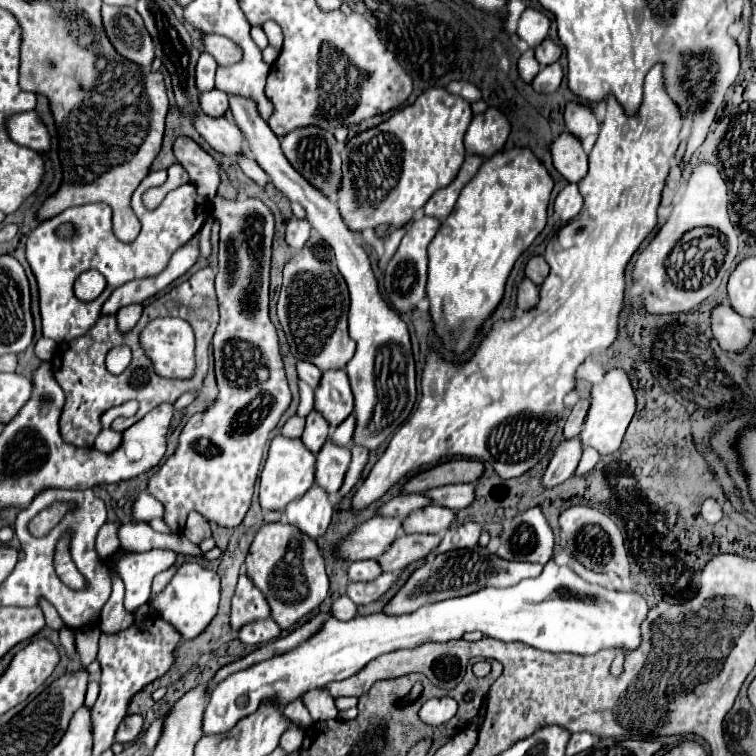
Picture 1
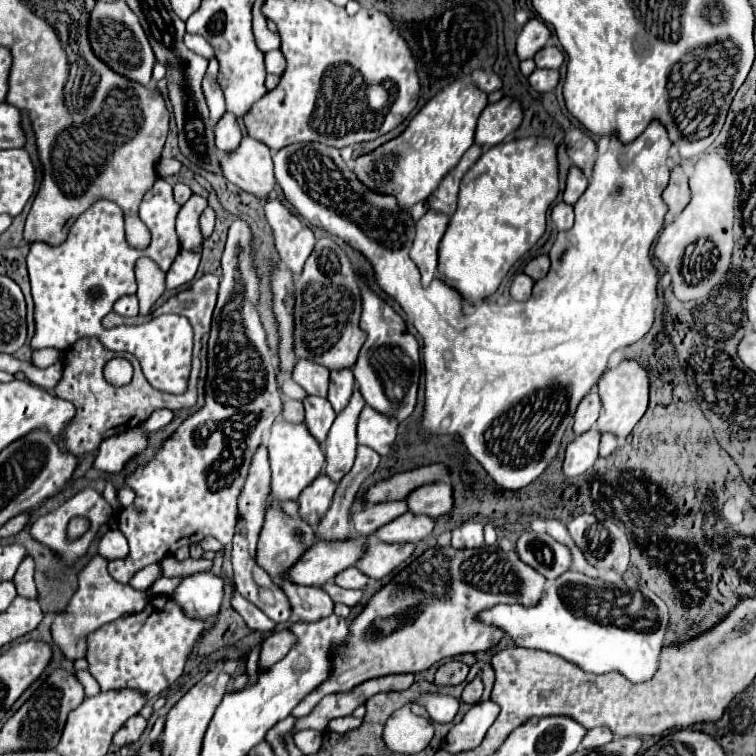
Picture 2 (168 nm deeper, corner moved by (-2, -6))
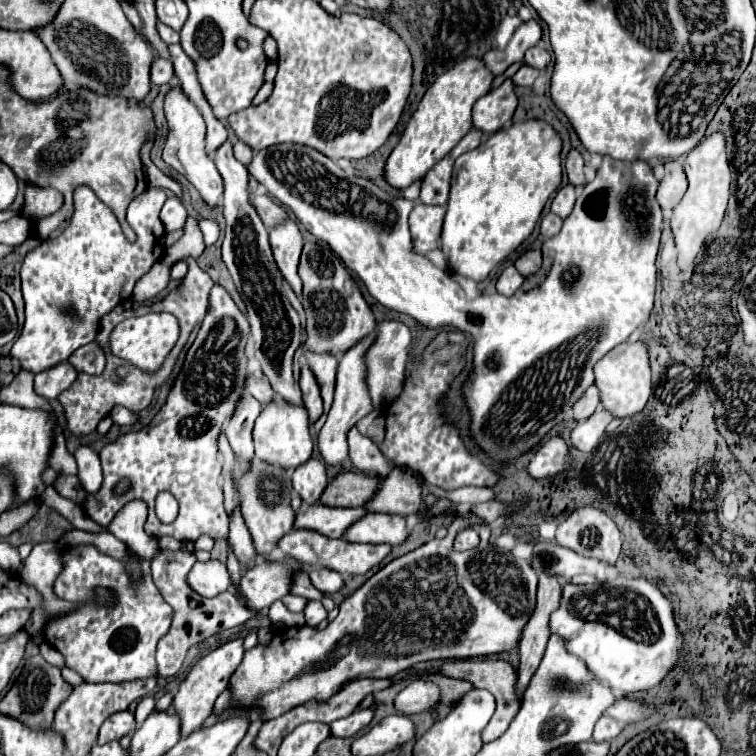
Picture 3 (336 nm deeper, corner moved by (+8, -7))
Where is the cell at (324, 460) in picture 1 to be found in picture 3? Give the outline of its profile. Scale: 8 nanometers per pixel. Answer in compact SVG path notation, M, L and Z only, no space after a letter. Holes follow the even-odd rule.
M368 334L364 336L364 340L356 342L356 346L352 346L348 352L344 352L340 356L338 362L338 376L336 376L336 392L334 392L334 404L328 412L326 424L320 430L318 436L318 448L320 454L324 458L324 462L328 464L340 464L348 458L348 442L346 442L346 434L348 430L360 420L364 418L364 414L368 414L368 410L374 410L370 394L368 394L368 384L366 384L366 364L364 364L364 356L368 352L368 348L372 346L376 334Z

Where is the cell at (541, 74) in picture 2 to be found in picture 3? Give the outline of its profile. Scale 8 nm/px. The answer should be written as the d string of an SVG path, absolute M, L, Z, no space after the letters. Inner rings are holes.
M522 64L520 70L512 76L512 82L516 86L532 86L536 78L538 78L538 70L532 68L532 66L528 66L528 64Z

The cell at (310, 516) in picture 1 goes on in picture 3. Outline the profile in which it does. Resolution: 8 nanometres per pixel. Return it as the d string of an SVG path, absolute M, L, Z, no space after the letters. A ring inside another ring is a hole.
M310 458L300 464L292 474L292 486L302 496L304 504L316 504L328 484L326 464L318 458Z

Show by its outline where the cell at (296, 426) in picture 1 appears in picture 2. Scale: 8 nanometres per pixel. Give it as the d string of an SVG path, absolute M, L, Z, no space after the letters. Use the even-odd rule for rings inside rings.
M284 399L284 411L282 411L282 419L290 421L290 423L304 423L304 409L300 401L292 401L292 399Z

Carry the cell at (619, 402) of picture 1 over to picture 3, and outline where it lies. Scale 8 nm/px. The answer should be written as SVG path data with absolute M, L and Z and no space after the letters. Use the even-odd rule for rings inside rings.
M642 340L636 342L622 342L620 346L612 348L594 368L596 374L596 386L600 390L600 404L606 410L612 410L614 416L632 416L640 412L650 394L652 394L652 382L650 382L650 360L648 360L648 348Z

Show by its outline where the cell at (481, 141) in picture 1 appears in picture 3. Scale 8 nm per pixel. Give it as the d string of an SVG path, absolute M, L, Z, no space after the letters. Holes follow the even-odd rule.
M511 78L502 82L498 88L490 90L486 96L478 98L474 104L474 126L484 134L498 132L516 110L516 94Z

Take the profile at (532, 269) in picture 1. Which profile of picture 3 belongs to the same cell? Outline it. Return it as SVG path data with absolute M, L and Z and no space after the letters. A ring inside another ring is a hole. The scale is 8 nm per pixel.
M528 250L528 252L524 252L524 254L514 262L514 266L518 268L518 272L520 272L524 278L526 278L526 276L532 276L534 272L538 272L540 264L542 264L542 252L540 252L540 250Z

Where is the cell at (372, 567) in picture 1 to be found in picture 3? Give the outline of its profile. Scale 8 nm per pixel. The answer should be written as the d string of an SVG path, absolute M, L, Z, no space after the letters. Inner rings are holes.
M310 568L308 572L312 586L316 586L316 590L324 590L324 594L332 594L336 590L340 590L340 586L344 584L342 576L334 570L326 570L326 568Z

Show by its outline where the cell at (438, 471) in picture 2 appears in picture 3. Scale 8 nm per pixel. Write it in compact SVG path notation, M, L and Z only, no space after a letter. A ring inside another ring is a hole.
M340 472L320 496L320 502L334 508L364 506L378 488L380 478L362 472Z

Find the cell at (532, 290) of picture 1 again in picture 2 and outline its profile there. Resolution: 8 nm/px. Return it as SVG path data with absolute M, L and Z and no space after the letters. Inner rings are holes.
M524 273L516 275L516 279L512 281L512 287L510 287L512 299L514 301L528 301L532 295L532 285L534 285L534 281L528 275L524 275Z

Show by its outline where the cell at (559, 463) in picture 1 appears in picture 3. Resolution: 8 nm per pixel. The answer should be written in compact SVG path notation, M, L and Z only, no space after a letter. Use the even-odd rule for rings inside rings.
M598 408L590 418L580 420L578 426L572 430L572 446L580 452L592 452L600 442L606 426L612 422L612 412Z

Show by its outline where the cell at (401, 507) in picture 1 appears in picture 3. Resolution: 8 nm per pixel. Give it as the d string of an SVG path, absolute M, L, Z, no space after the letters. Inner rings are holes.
M312 504L306 510L296 512L296 530L314 530L328 538L342 538L346 528L362 518L366 508L330 508L324 504Z

